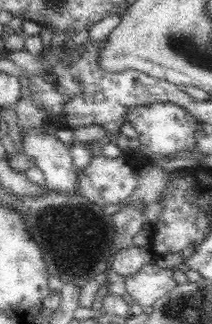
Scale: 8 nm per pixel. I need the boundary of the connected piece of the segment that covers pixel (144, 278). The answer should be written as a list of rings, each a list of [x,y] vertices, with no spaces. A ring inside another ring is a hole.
[[[145,264],[136,274],[123,277],[125,289],[140,307],[152,307],[154,302],[168,294],[177,284],[173,269],[166,269],[158,264]]]

